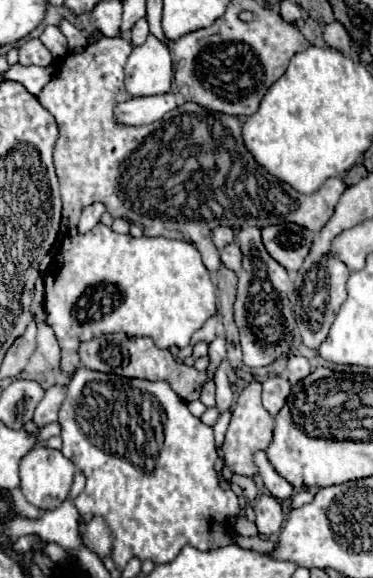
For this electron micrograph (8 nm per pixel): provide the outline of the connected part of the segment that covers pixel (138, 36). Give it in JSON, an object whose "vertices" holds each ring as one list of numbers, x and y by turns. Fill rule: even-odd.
{"vertices":[[141,18,141,20,137,20,137,24,131,28,131,42,133,42,133,44,143,44,147,36,149,36,149,26,147,26,147,20]]}

